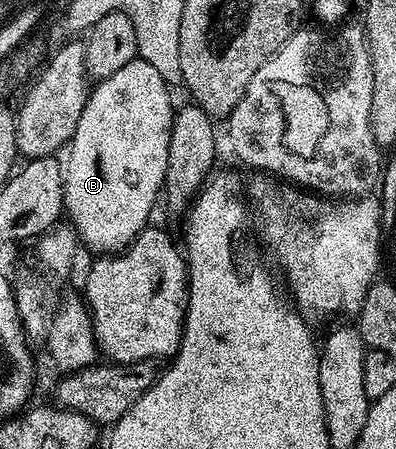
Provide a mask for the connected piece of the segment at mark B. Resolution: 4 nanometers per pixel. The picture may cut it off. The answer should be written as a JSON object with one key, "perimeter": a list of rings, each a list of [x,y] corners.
{"perimeter":[[[138,58],[122,66],[115,74],[102,77],[99,84],[90,89],[85,110],[81,110],[81,122],[73,134],[69,151],[65,158],[63,178],[66,219],[78,239],[88,244],[95,254],[114,254],[122,252],[135,237],[148,227],[155,199],[160,199],[165,184],[165,161],[171,137],[173,107],[168,85],[163,83],[161,74],[149,66],[149,62]]]}

